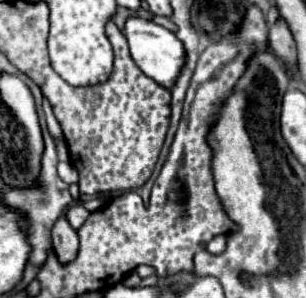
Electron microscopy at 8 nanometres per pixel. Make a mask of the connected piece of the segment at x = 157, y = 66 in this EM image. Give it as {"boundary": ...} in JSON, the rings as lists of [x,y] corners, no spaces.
{"boundary":[[[131,17],[127,23],[125,23],[125,37],[129,41],[129,49],[131,49],[131,57],[133,61],[139,65],[139,69],[149,75],[155,83],[171,89],[187,61],[187,53],[185,53],[185,47],[183,43],[175,37],[175,33],[167,31],[165,27],[153,23],[153,21],[147,21],[147,19],[141,19],[141,17]]]}

